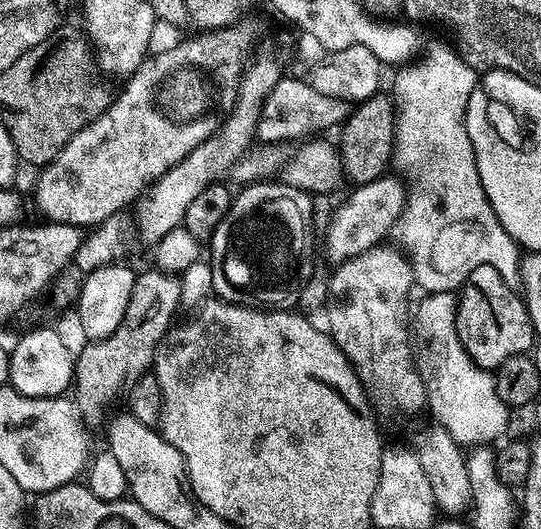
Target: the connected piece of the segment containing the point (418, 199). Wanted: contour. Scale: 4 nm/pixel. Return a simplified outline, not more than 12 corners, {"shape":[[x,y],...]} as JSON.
{"shape":[[450,49],[397,70],[394,148],[418,168],[400,233],[417,288],[454,293],[520,246],[480,183]]}

